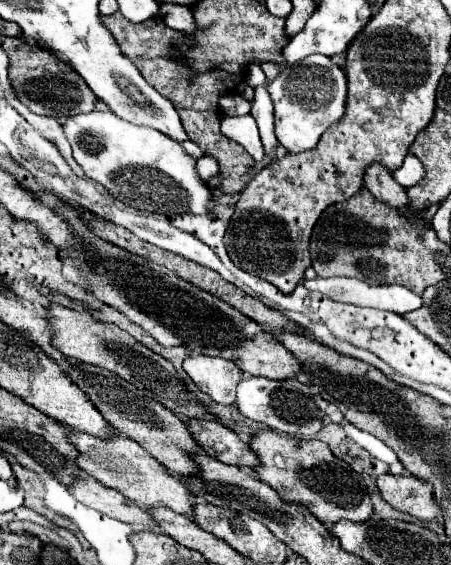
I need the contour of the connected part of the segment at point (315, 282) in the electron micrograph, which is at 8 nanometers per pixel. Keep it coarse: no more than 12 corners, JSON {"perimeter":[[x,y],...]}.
{"perimeter":[[313,278],[305,288],[335,302],[395,314],[417,310],[421,296],[403,286],[357,278]]}

